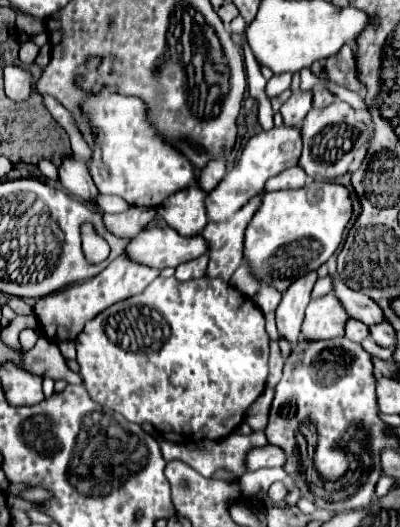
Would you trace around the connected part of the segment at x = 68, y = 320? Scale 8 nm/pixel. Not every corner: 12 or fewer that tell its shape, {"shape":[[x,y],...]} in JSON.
{"shape":[[126,254],[34,304],[50,342],[74,340],[160,270]]}

